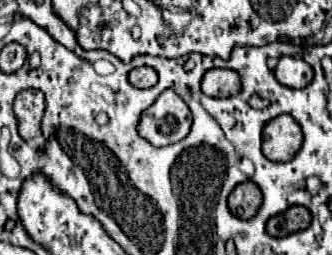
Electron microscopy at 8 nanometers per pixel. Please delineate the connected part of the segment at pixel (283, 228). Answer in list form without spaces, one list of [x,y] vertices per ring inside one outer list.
[[[295,205],[295,207],[289,207],[287,211],[271,217],[267,221],[267,233],[273,237],[285,237],[289,233],[307,229],[309,225],[311,225],[311,213],[305,207]]]

